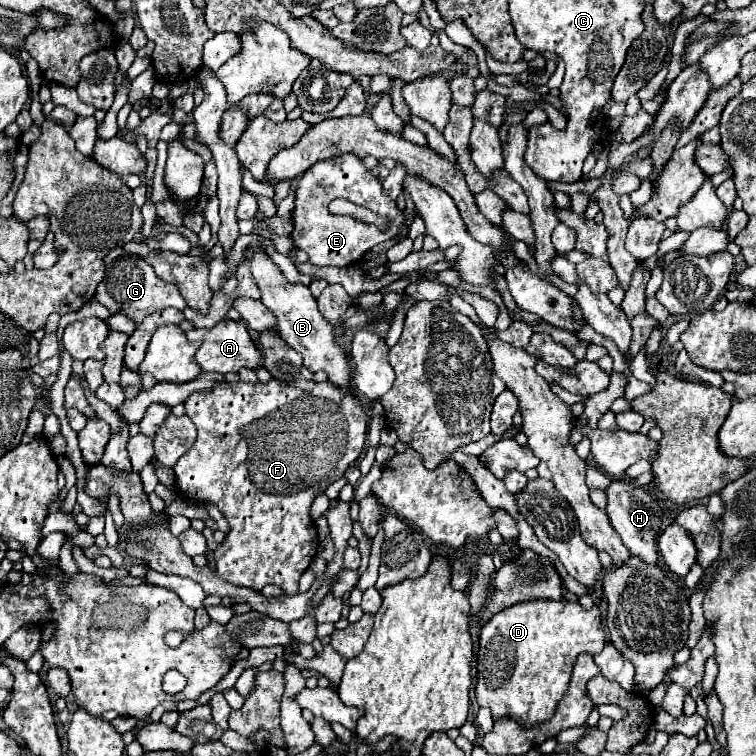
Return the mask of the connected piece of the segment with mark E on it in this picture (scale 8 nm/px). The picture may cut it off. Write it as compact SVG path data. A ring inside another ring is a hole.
M342 155L340 159L328 159L328 163L316 163L316 167L310 167L304 175L304 179L298 185L296 193L296 207L292 213L294 231L292 239L298 245L298 249L306 251L312 265L318 267L348 267L362 259L364 253L368 253L374 245L384 243L388 239L396 239L404 227L406 211L398 209L394 199L388 199L384 195L382 183L378 177L374 177L362 163L362 159L356 159L356 155ZM332 199L348 199L354 205L366 207L380 215L390 215L392 227L382 233L374 225L362 223L354 217L342 217L342 215L330 215L328 205Z

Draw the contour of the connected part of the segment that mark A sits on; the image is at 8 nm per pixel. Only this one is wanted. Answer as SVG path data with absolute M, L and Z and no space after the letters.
M220 321L212 329L192 329L186 333L190 341L200 339L202 347L196 353L196 361L202 367L202 371L216 371L216 373L238 373L242 367L246 369L256 369L260 365L262 353L254 345L244 321Z

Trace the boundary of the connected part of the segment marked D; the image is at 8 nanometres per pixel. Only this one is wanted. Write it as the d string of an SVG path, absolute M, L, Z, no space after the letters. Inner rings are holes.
M538 599L506 607L504 611L496 613L480 631L476 701L480 707L488 707L494 719L512 717L522 725L526 725L528 721L542 723L554 715L556 703L564 697L576 657L580 653L596 655L602 649L604 649L604 631L602 631L600 611L596 607L584 609L580 603L564 599L560 601Z

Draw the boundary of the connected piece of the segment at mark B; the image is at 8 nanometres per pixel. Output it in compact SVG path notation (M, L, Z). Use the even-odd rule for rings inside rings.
M252 241L244 255L250 261L254 281L258 285L258 289L260 289L260 301L278 317L278 331L280 331L282 339L302 355L304 365L310 371L314 371L314 373L316 371L326 371L328 381L332 381L338 387L346 387L350 383L348 357L334 343L334 329L320 315L320 311L316 307L316 299L312 297L310 289L306 285L302 285L302 283L290 283L282 275L280 267L270 259L270 255L266 253L266 247L260 241Z

